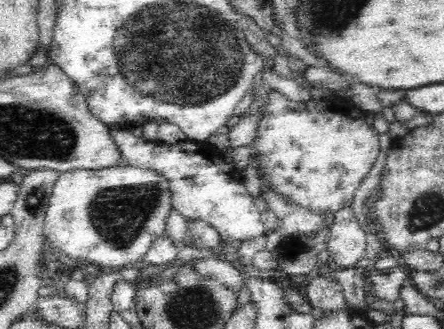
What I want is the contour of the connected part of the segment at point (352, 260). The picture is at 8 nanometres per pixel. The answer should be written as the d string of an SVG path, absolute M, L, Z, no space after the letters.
M351 204L334 214L335 220L328 229L329 265L336 268L364 266L366 233L356 220Z

